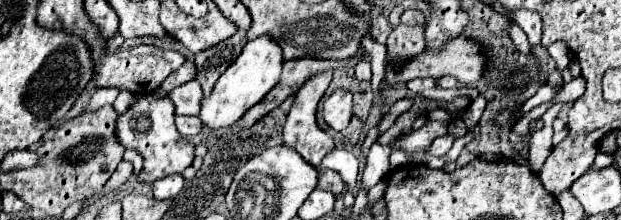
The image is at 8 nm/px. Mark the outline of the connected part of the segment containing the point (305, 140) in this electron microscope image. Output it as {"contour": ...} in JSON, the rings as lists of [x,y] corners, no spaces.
{"contour":[[[329,71],[329,73],[317,73],[317,75],[313,75],[309,81],[305,81],[305,85],[301,85],[301,89],[297,91],[295,103],[293,103],[293,107],[291,107],[289,115],[287,115],[285,129],[283,129],[283,143],[289,145],[291,149],[297,149],[297,153],[303,155],[303,159],[305,159],[307,163],[311,163],[319,173],[321,173],[321,169],[323,169],[323,165],[321,165],[323,157],[325,157],[329,151],[333,151],[333,147],[335,147],[333,139],[331,139],[327,133],[323,133],[323,131],[317,127],[317,121],[315,121],[317,103],[319,103],[319,99],[323,97],[323,93],[327,91],[327,87],[329,87],[329,83],[331,83],[331,77],[333,77],[333,71]]]}

